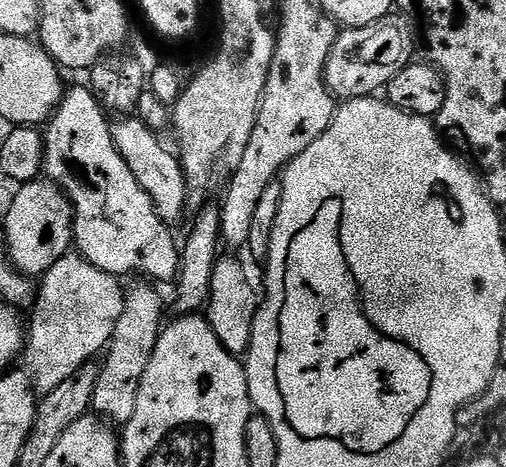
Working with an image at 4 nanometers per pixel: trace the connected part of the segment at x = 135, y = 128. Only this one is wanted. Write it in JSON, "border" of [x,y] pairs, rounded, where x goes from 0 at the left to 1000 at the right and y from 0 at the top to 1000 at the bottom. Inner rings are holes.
{"border":[[[253,244],[243,253],[229,253],[219,259],[221,293],[229,306],[233,330],[257,355],[257,373],[273,381],[273,398],[296,415],[296,433],[304,433],[304,450],[324,469],[324,478],[340,484],[346,471],[356,471],[372,445],[372,400],[360,373],[356,336],[346,323],[324,317],[310,285],[294,274],[287,257]]]}

